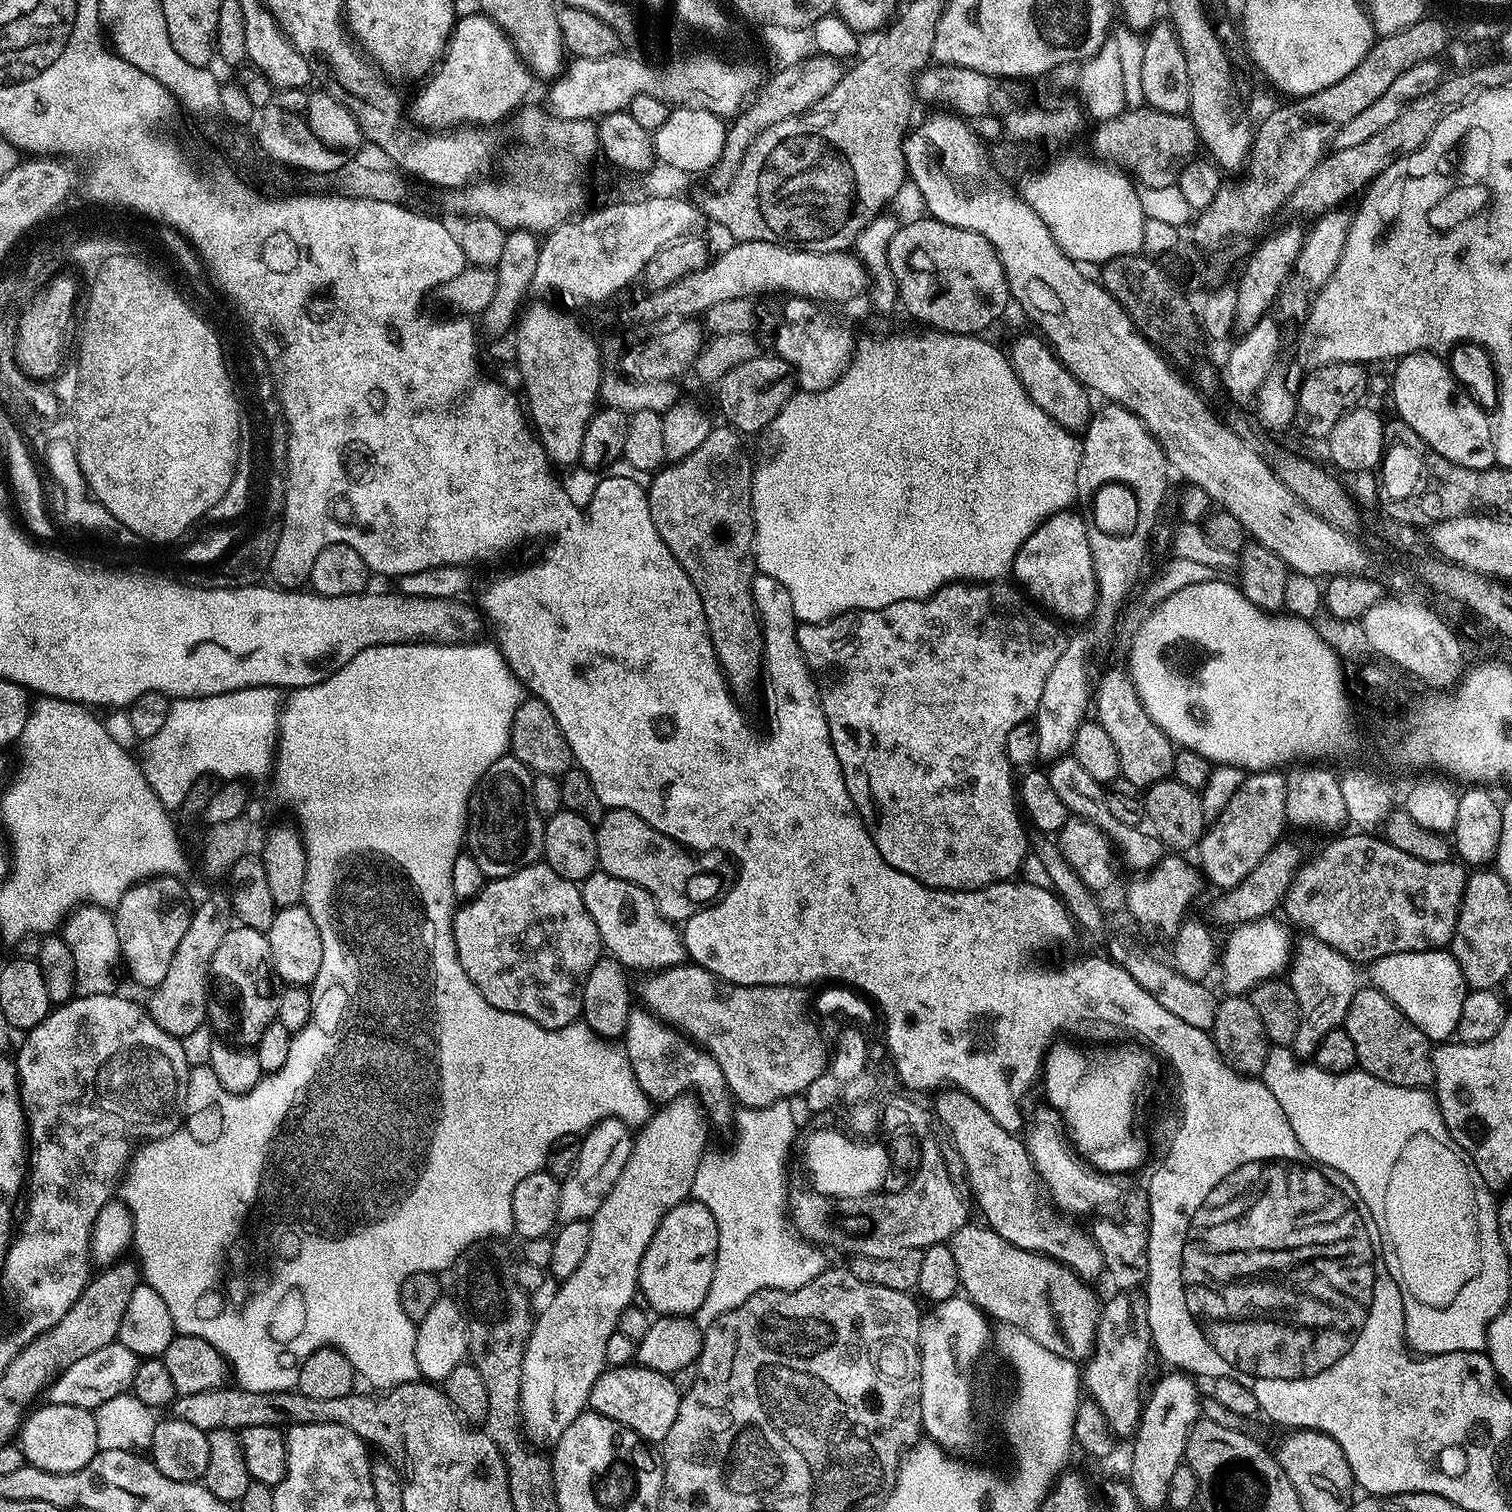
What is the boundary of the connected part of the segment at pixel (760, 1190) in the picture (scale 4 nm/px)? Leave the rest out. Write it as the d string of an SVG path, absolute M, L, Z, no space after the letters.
M782 1099L765 1108L741 1107L741 1112L736 1116L736 1141L732 1149L729 1152L705 1151L694 1174L691 1199L706 1206L706 1210L714 1214L714 1222L718 1222L718 1254L714 1278L710 1282L710 1290L706 1290L702 1306L694 1313L694 1319L701 1329L707 1330L723 1312L742 1306L746 1298L763 1288L781 1288L791 1292L818 1278L818 1274L826 1270L823 1251L807 1242L788 1237L790 1226L786 1221L786 1197L790 1192L790 1180L788 1184L784 1177L784 1163L788 1160L788 1147L796 1136L796 1116L788 1104L791 1103L787 1099Z

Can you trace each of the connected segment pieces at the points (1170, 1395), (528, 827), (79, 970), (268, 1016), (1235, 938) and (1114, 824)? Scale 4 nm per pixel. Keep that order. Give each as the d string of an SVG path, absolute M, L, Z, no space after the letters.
M1179 1370L1169 1371L1169 1376L1164 1376L1152 1388L1152 1393L1147 1393L1146 1399L1142 1404L1140 1414L1140 1424L1136 1427L1132 1444L1132 1480L1130 1479L1130 1487L1132 1494L1141 1509L1147 1508L1164 1508L1168 1503L1168 1480L1174 1475L1174 1470L1178 1470L1178 1466L1184 1459L1184 1451L1186 1450L1186 1438L1188 1437L1188 1429L1201 1419L1202 1402L1196 1398L1197 1381L1191 1375L1185 1374Z
M496 774L489 775L486 782L477 784L468 801L467 851L485 877L509 876L543 857L544 822L534 806L531 783L500 784Z
M81 906L67 917L62 935L66 946L70 946L70 954L74 954L76 996L115 993L116 964L118 968L122 957L113 913L107 907Z
M243 926L229 927L228 933L222 938L222 946L218 946L218 950L214 950L214 958L212 959L212 971L210 973L210 999L208 1001L208 1019L207 1023L212 1024L212 1028L217 1032L221 1041L227 1042L233 1046L254 1046L262 1038L262 1034L266 1034L266 1030L271 1024L276 1023L276 996L274 988L272 992L272 980L274 981L274 973L272 970L272 955L270 954L270 942L267 935L253 928Z
M1276 918L1252 920L1249 924L1238 924L1231 929L1228 941L1223 941L1222 955L1218 964L1224 967L1224 992L1228 994L1248 994L1263 980L1281 975L1289 967L1294 952L1292 936L1276 921Z
M1071 754L1055 761L1047 769L1047 773L1050 778L1050 786L1054 786L1054 794L1058 794L1058 798L1062 798L1065 809L1071 815L1080 816L1083 820L1089 820L1091 824L1101 828L1104 835L1114 845L1119 859L1121 856L1132 868L1145 868L1142 870L1151 870L1159 865L1162 859L1160 841L1151 831L1145 830L1143 827L1131 828L1118 822L1118 818L1114 818L1114 814L1110 814L1110 809L1106 807L1104 801L1105 785L1094 782L1094 778L1090 778L1090 773L1082 766L1078 766L1078 762Z

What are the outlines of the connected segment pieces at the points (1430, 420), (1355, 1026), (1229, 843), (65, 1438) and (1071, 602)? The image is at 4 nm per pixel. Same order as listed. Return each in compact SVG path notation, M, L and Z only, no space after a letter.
M1425 350L1411 352L1395 361L1396 373L1390 376L1390 400L1396 403L1395 415L1409 424L1442 458L1464 467L1491 468L1496 464L1493 421L1456 381L1451 367L1440 360L1443 359L1437 353Z
M1371 986L1357 987L1342 1027L1354 1042L1356 1062L1363 1071L1394 1086L1425 1090L1433 1087L1436 1079L1432 1065L1433 1041L1386 994Z
M1280 770L1254 772L1245 775L1242 786L1226 802L1226 810L1205 831L1198 845L1199 863L1209 881L1217 884L1217 889L1227 890L1235 887L1275 844L1281 843L1280 836L1286 829L1286 786L1285 773Z
M47 1402L41 1404L40 1409L37 1407L29 1411L20 1425L18 1443L24 1451L25 1461L51 1472L82 1470L82 1466L86 1466L98 1451L95 1415L82 1406L62 1406Z
M1065 510L1042 521L1034 530L1034 534L1030 534L1026 542L1022 542L1012 563L1011 575L1016 576L1015 583L1032 600L1047 609L1053 617L1061 621L1084 620L1087 616L1089 619L1096 611L1096 575L1092 561L1093 553L1094 547L1088 542L1088 528L1084 525L1083 518L1076 513L1076 510Z

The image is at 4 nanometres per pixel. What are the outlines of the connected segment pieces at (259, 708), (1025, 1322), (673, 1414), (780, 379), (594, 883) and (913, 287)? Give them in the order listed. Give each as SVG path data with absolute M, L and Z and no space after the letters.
M243 688L242 690L234 690L226 694L218 694L217 696L190 696L187 698L176 698L170 703L170 714L166 714L166 723L162 725L162 730L158 730L158 734L154 734L154 738L143 741L141 752L138 752L140 768L144 772L146 782L150 782L154 793L160 799L161 804L169 810L179 809L184 803L186 794L190 790L190 786L194 786L194 782L199 776L207 776L213 774L224 782L244 782L247 776L252 780L260 780L264 775L271 773L274 768L274 757L278 747L278 729L280 727L280 709L282 707L282 692L278 688Z
M969 1222L962 1225L952 1235L950 1241L954 1260L958 1262L963 1295L967 1296L981 1312L989 1317L997 1316L1003 1325L1030 1334L1034 1342L1046 1346L1046 1350L1051 1350L1054 1354L1080 1358L1083 1352L1091 1353L1096 1342L1096 1328L1100 1325L1102 1307L1102 1300L1096 1297L1095 1290L1088 1285L1091 1283L1085 1282L1067 1264L1061 1264L1051 1256L1019 1248L999 1236L993 1228L980 1224Z
M633 1362L624 1364L621 1368L608 1368L600 1373L588 1395L588 1408L606 1418L614 1418L614 1422L622 1422L622 1426L634 1430L646 1442L653 1442L652 1440L662 1442L666 1434L670 1434L670 1426L674 1426L674 1418L678 1418L681 1395L669 1373L643 1368L642 1365Z
M758 354L750 358L750 362L734 366L720 379L720 412L737 433L760 432L767 424L769 427L782 406L786 406L786 402L792 397L794 380L790 375L790 366L779 354L771 355Z
M594 871L580 884L582 902L586 902L586 910L590 910L590 918L594 918L594 926L598 926L601 945L606 949L611 959L619 960L625 969L652 968L648 970L663 970L675 968L685 963L684 938L681 929L673 921L664 919L656 911L654 898L637 884L626 882L622 878L614 878L608 872Z
M941 220L901 223L888 247L899 303L916 320L937 332L971 336L982 332L1010 305L1000 254L982 234Z

